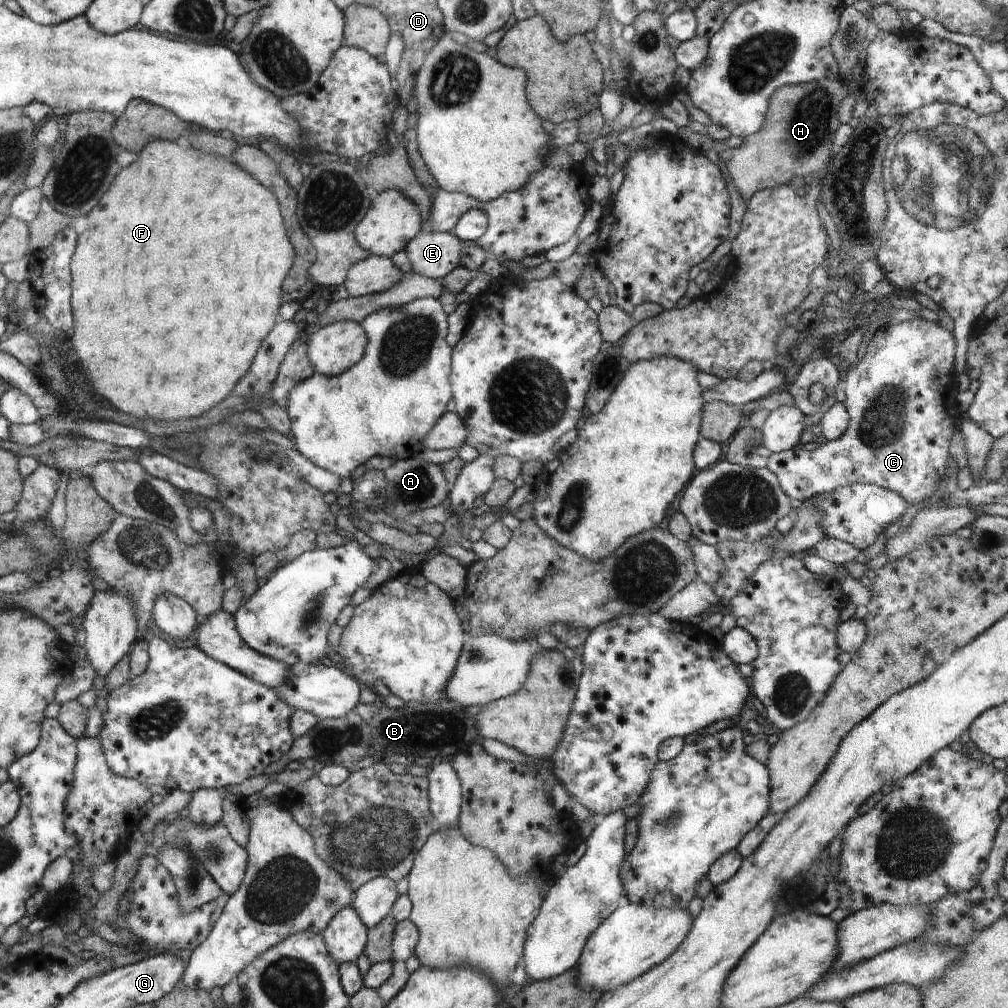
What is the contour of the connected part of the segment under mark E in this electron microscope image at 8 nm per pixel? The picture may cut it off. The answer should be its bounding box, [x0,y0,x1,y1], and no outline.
[406,232,464,279]

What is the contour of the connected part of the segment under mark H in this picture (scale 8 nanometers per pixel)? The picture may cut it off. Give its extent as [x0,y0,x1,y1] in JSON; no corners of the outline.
[724,78,847,203]

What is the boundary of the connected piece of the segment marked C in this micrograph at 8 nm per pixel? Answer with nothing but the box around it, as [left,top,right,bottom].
[766,318,957,508]

